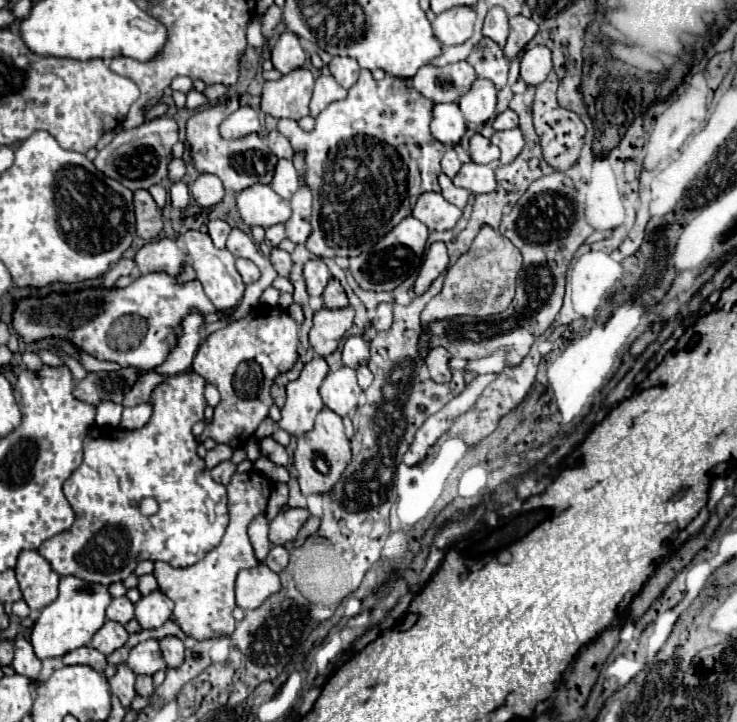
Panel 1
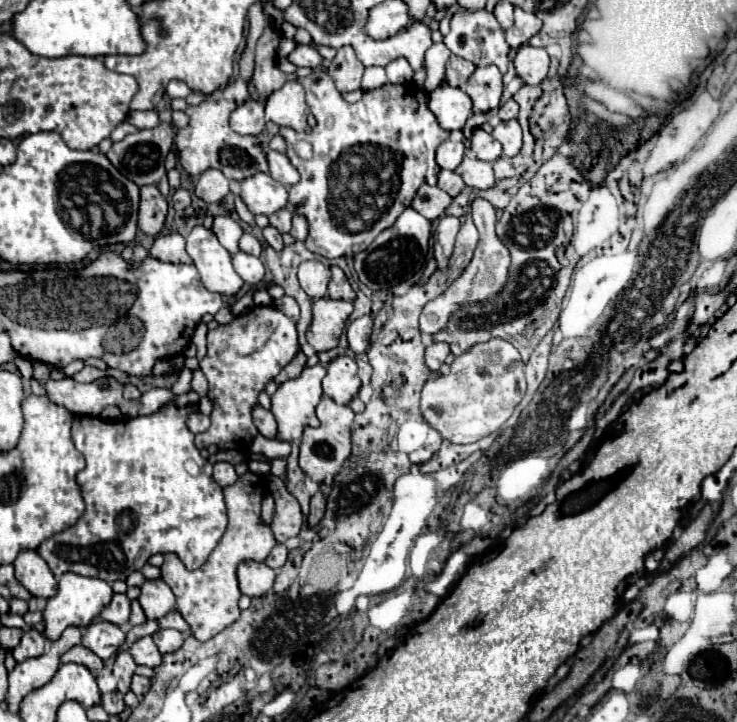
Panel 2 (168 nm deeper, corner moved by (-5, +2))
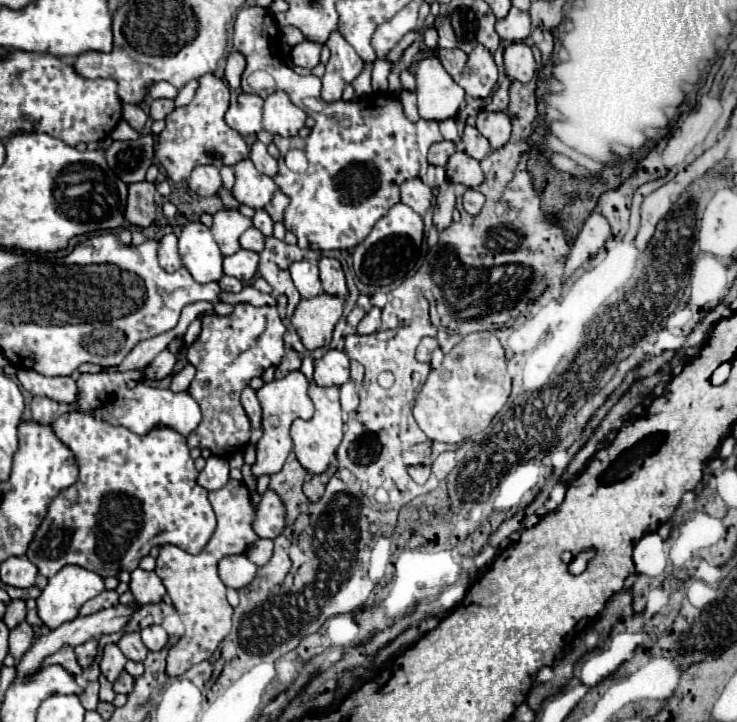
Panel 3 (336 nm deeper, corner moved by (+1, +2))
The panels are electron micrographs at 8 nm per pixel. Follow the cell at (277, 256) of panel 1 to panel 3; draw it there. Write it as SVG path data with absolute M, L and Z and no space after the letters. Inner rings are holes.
M263 209L261 211L255 211L253 227L257 227L265 237L271 237L273 235L273 221L271 221L271 217Z

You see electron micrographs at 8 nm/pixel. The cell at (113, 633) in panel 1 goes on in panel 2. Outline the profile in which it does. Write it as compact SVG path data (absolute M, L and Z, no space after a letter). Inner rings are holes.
M97 621L83 631L83 645L91 649L97 657L109 659L119 651L125 641L125 629L117 625L109 625L107 621Z

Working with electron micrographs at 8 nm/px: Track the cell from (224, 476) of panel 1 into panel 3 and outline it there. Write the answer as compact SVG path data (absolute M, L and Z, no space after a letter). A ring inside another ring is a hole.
M211 455L207 459L205 469L199 473L197 483L201 487L205 487L207 491L215 491L215 489L221 489L223 485L227 485L227 481L229 481L229 461L223 457Z

